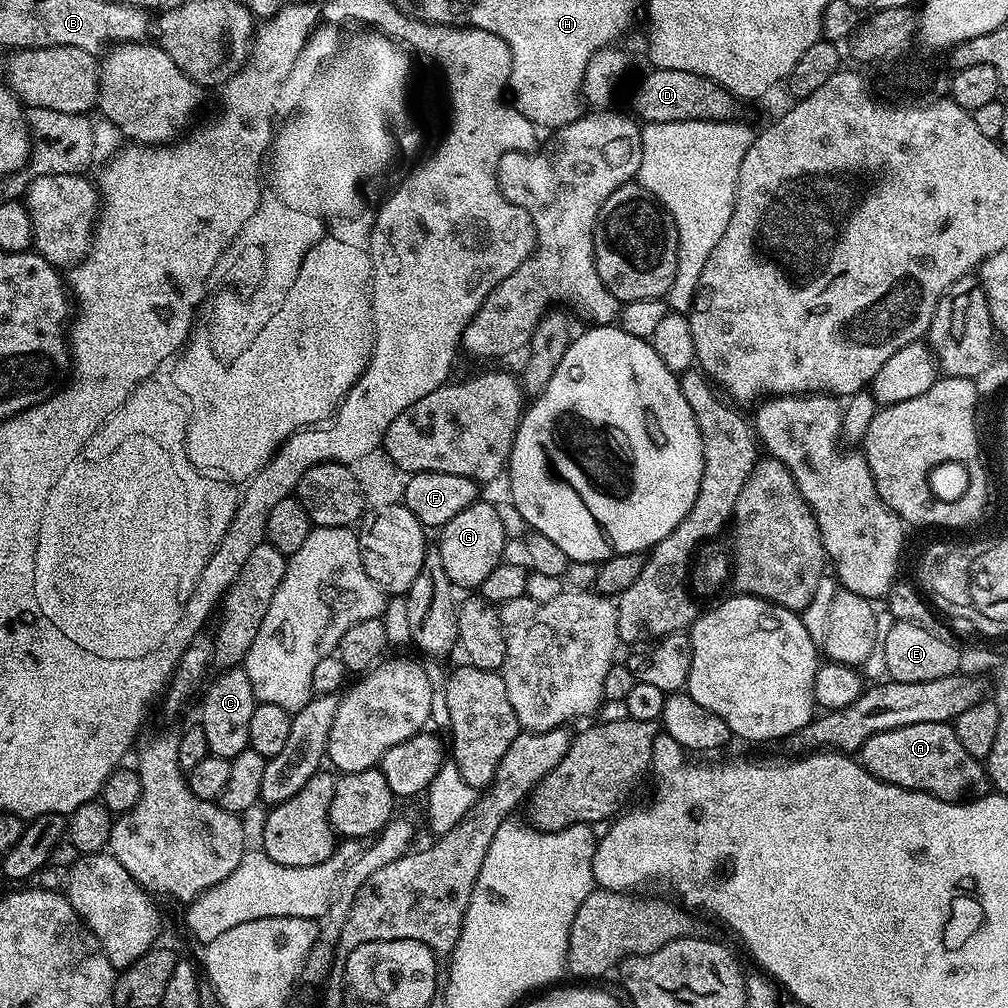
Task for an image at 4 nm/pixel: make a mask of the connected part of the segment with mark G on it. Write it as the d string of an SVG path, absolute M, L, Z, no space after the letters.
M484 498L466 506L462 514L454 514L454 518L450 518L450 522L446 522L444 527L439 529L438 536L440 536L438 547L442 558L442 570L457 589L479 589L480 584L486 582L490 570L494 570L505 559L506 539L496 504L492 502L487 504Z

